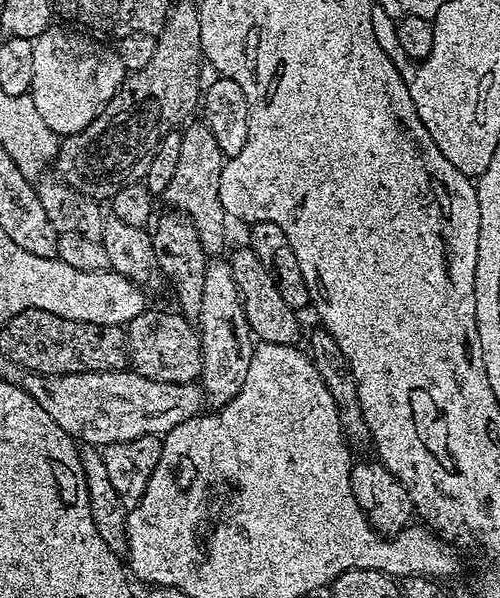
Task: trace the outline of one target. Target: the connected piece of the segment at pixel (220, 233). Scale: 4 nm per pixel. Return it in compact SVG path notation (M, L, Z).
M190 121L181 130L179 164L175 167L175 176L171 179L171 184L167 184L163 195L164 201L169 201L174 211L187 214L196 221L199 240L209 256L220 255L217 253L225 246L227 215L219 200L219 180L226 161L225 153L219 148L211 128L204 121Z

